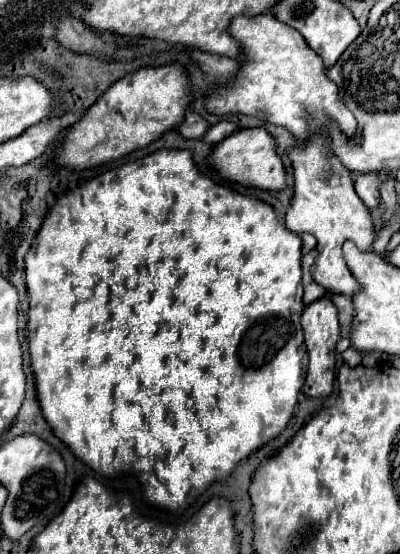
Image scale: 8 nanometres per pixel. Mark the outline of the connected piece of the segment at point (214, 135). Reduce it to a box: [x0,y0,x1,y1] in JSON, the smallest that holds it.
[203,120,237,144]

